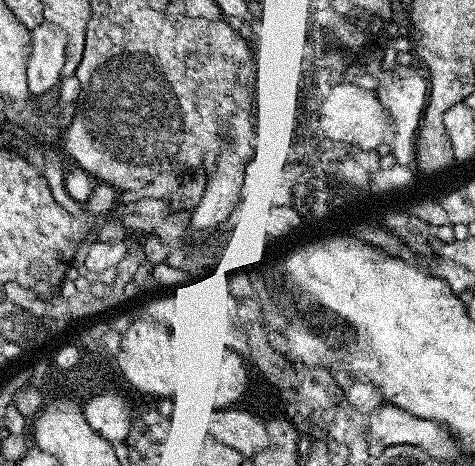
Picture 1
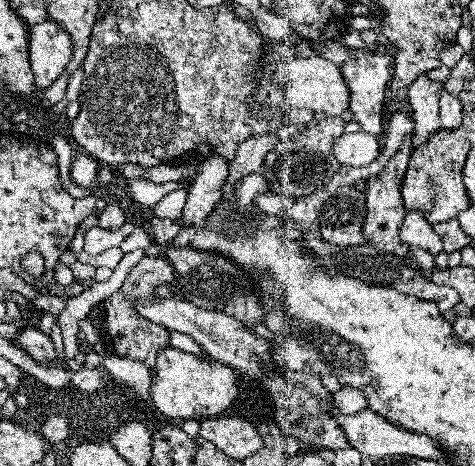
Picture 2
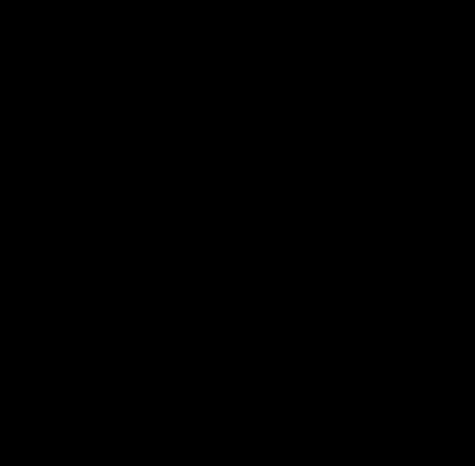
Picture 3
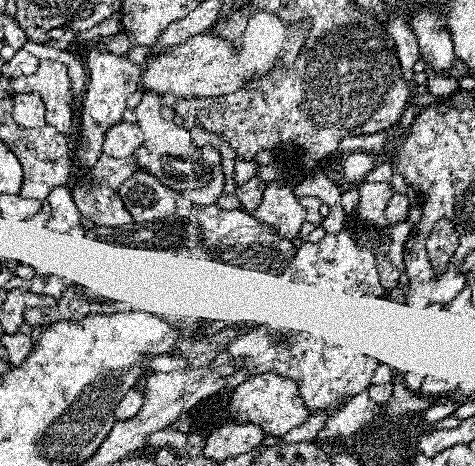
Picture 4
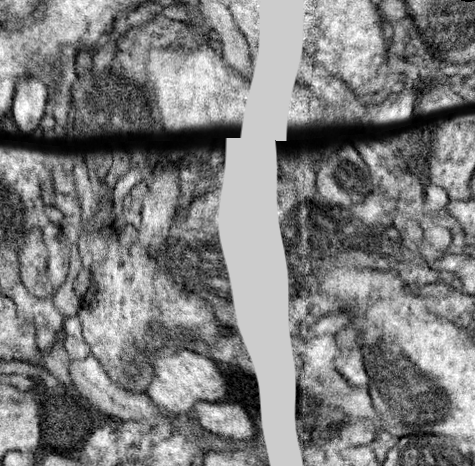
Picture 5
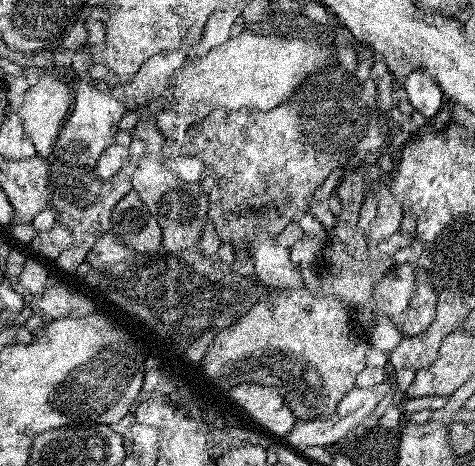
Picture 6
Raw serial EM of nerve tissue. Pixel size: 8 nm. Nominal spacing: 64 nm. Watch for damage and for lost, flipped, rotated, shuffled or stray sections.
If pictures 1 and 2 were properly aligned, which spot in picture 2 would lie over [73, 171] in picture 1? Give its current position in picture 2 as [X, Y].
[80, 158]

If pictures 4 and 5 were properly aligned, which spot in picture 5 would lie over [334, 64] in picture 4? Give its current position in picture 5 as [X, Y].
[126, 114]

